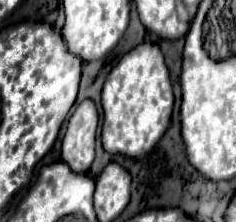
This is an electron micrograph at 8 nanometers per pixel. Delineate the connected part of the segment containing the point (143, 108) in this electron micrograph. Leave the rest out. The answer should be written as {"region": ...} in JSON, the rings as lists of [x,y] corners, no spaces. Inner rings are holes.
{"region":[[[142,43],[126,53],[118,65],[110,71],[104,89],[102,89],[102,109],[104,109],[104,123],[102,123],[102,145],[108,153],[126,155],[130,159],[146,157],[162,139],[166,129],[170,127],[174,107],[174,89],[170,83],[170,71],[164,63],[164,55],[158,45]]]}

